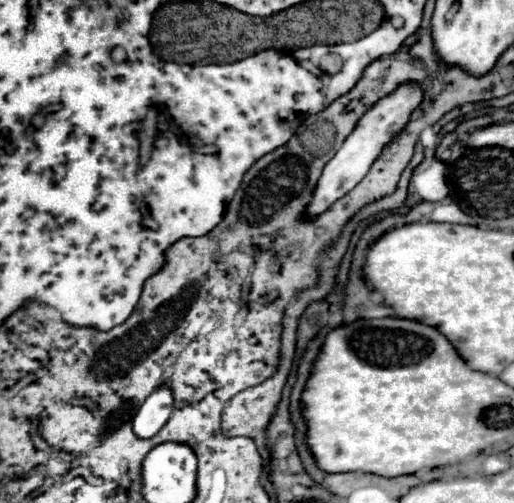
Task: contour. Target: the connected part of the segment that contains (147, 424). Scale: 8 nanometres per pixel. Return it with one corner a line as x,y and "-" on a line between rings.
168,387
156,389
138,409
132,421
132,431
138,439
154,437
172,413
172,391

